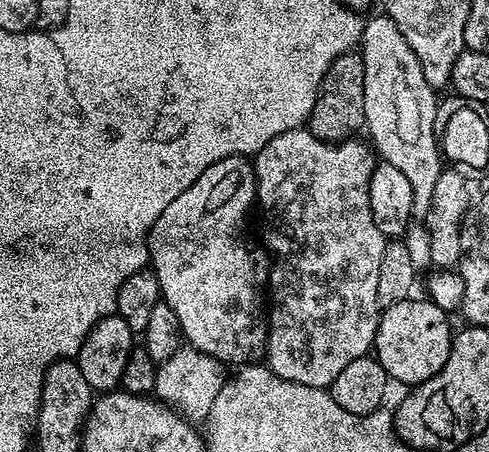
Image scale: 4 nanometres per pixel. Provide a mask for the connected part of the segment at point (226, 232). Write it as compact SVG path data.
M230 155L221 161L217 161L213 165L209 165L209 169L205 169L205 173L201 173L201 177L197 177L197 181L193 181L193 185L189 185L189 189L185 189L185 193L181 193L181 197L177 197L177 201L172 201L170 205L165 205L165 213L161 213L161 217L157 217L157 221L151 226L147 236L147 250L149 252L149 267L159 282L159 293L162 302L169 305L169 309L173 309L173 313L177 313L177 321L183 330L183 338L190 346L195 347L201 353L205 353L209 357L219 359L224 365L247 365L264 354L265 344L267 342L267 323L265 322L265 299L259 294L264 294L265 284L269 279L269 256L262 246L256 245L251 248L247 244L247 235L243 232L243 226L247 223L247 210L253 207L256 202L255 197L255 168L242 155Z

